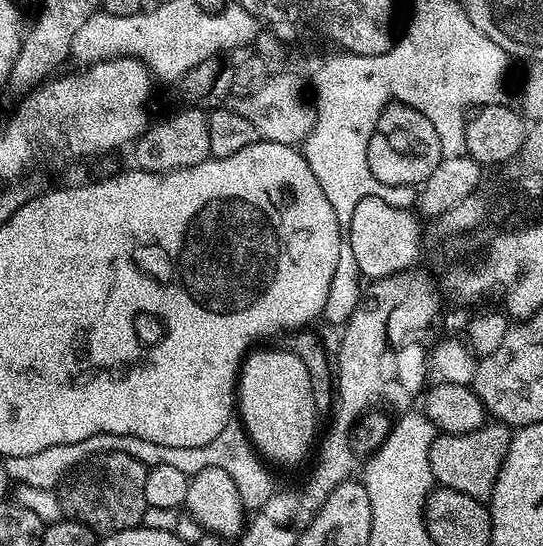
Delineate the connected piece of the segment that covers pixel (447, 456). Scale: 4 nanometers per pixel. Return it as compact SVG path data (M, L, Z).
M486 423L466 434L441 433L434 436L429 443L429 466L434 482L442 489L463 491L463 495L471 495L482 503L488 502L507 459L513 435L514 430L510 426Z

